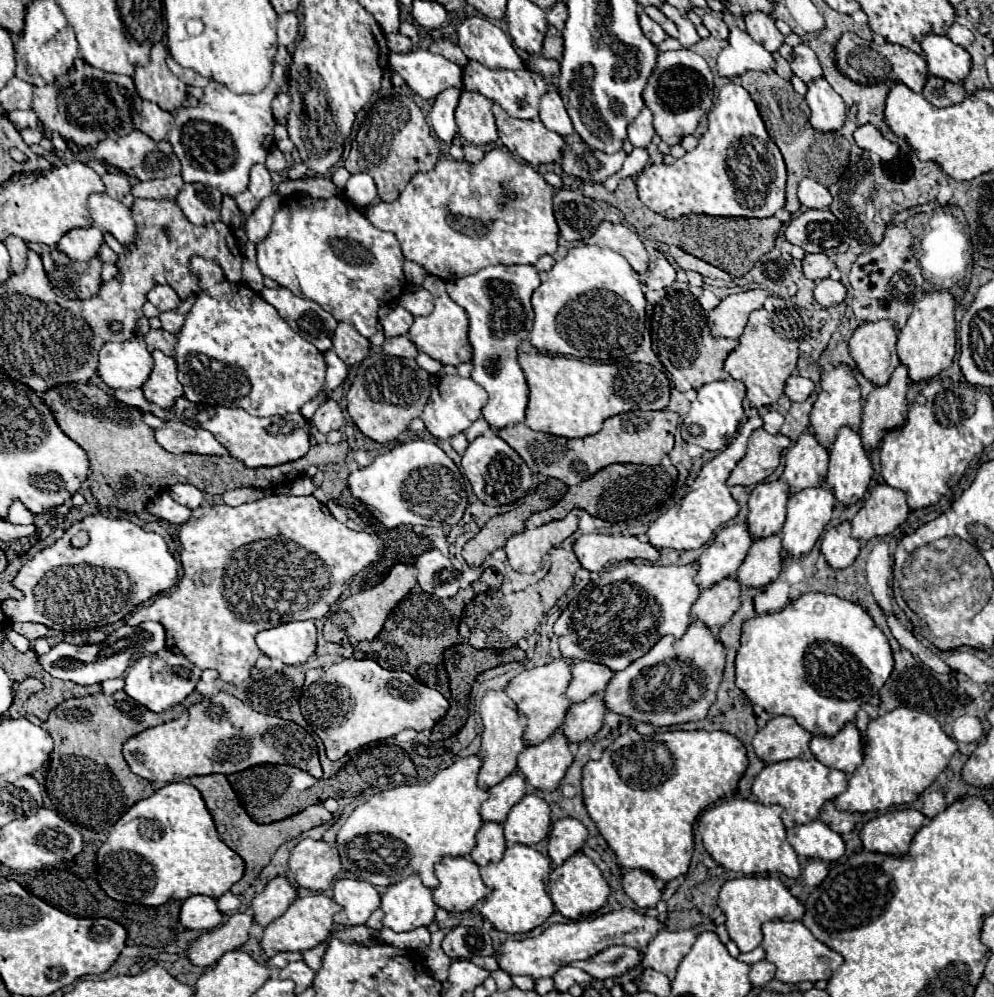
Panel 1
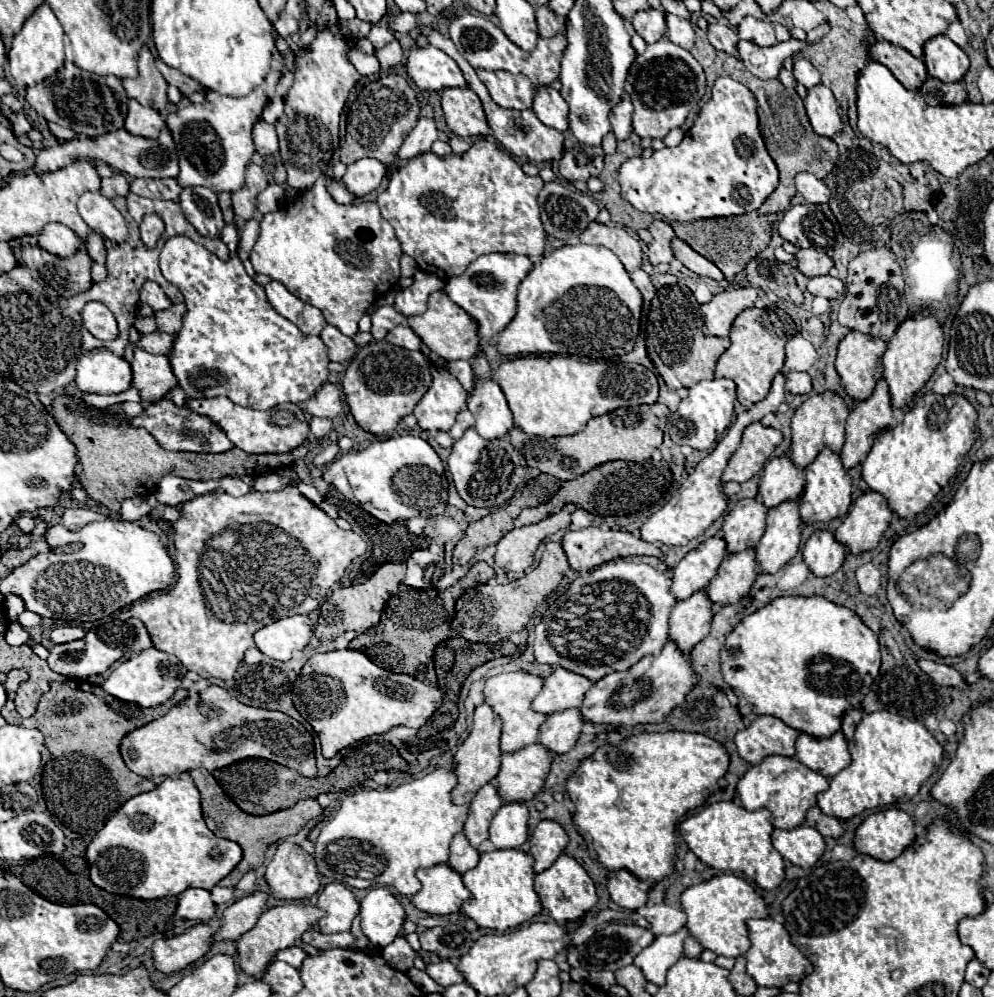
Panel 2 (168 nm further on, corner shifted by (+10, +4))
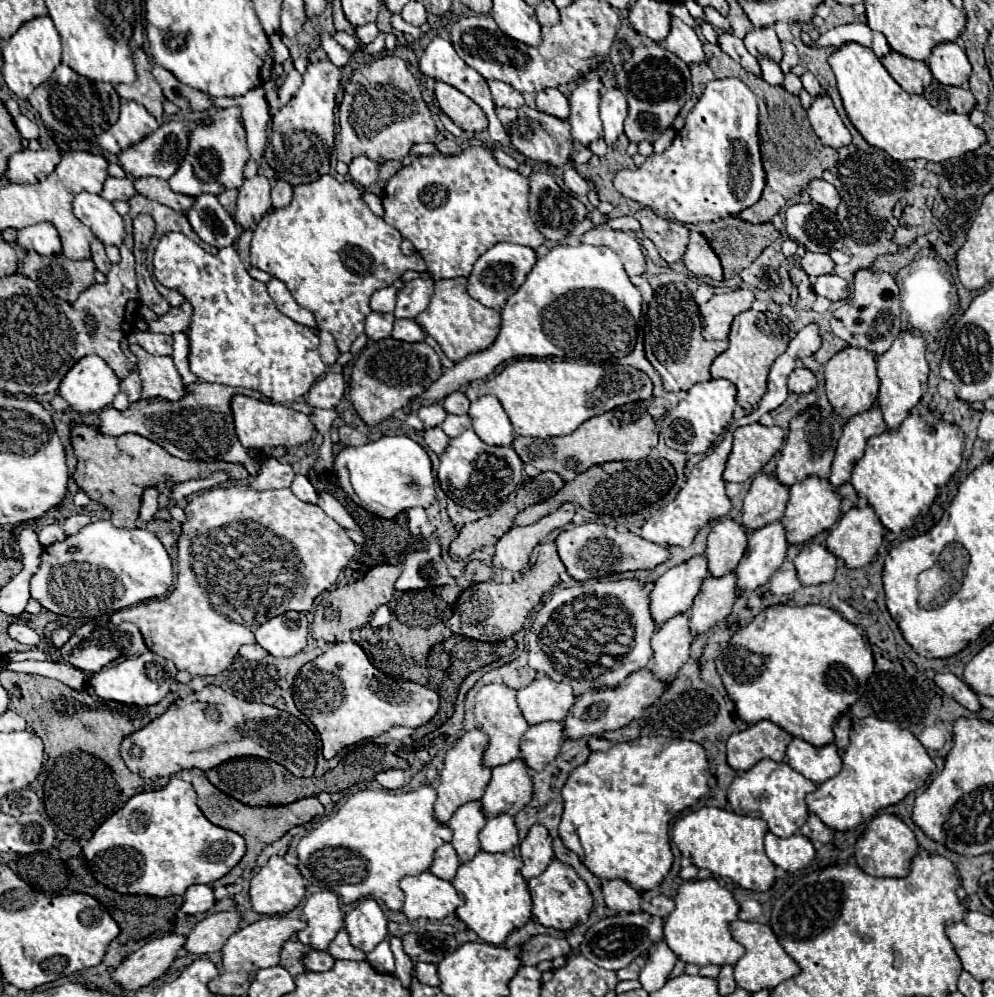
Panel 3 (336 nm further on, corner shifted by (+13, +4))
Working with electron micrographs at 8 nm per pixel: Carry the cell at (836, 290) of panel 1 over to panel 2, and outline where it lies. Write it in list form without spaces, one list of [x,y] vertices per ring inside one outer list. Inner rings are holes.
[[[815,276],[815,278],[809,278],[807,290],[813,296],[823,296],[827,300],[841,300],[845,294],[845,284],[833,276]]]

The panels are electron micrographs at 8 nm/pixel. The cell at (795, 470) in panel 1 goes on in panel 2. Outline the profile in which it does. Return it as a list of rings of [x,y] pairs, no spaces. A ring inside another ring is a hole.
[[[779,456],[765,464],[759,496],[767,508],[781,504],[783,500],[795,500],[805,488],[805,470],[795,466],[791,456]]]

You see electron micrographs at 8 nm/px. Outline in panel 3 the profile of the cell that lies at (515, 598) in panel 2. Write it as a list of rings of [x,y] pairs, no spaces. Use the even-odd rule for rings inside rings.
[[[554,542],[540,544],[536,562],[512,584],[498,584],[494,580],[488,580],[488,582],[480,582],[480,584],[466,588],[456,600],[454,614],[446,622],[446,626],[454,634],[462,634],[472,640],[482,640],[482,642],[506,640],[524,626],[524,620],[530,614],[530,610],[542,600],[546,592],[552,590],[554,584],[562,580],[564,572],[566,568],[556,552],[556,544]]]

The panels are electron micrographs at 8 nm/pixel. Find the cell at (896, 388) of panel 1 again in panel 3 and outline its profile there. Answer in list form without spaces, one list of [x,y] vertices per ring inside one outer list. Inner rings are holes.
[[[874,404],[870,410],[856,414],[850,418],[842,430],[842,436],[838,440],[838,448],[834,454],[832,462],[832,472],[830,472],[830,488],[838,490],[842,484],[850,480],[850,472],[854,464],[862,458],[864,448],[868,438],[882,434],[886,430],[886,422],[882,418],[882,412],[878,404]]]

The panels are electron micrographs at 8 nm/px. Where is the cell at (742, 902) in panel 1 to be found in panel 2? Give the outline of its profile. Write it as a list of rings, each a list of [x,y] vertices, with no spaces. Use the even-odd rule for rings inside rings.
[[[719,874],[707,882],[687,888],[681,894],[681,906],[687,914],[687,928],[699,942],[719,956],[733,958],[743,956],[751,946],[745,920],[769,918],[769,904],[743,876],[737,874]]]

